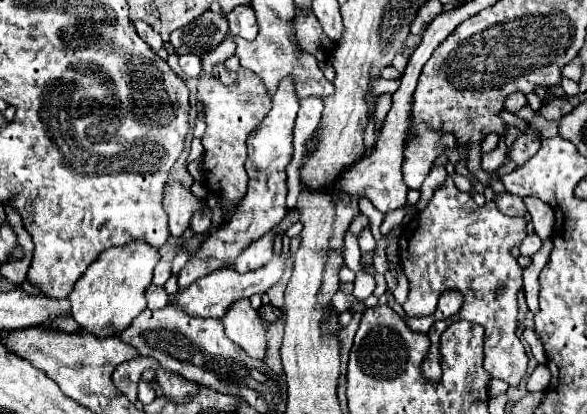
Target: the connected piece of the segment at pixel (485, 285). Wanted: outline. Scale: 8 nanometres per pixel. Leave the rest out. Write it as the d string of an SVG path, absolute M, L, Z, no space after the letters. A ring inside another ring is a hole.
M447 177L445 185L435 191L431 201L423 211L419 211L413 221L409 221L399 237L399 257L401 267L409 279L409 297L403 303L403 311L411 317L433 315L437 309L437 299L445 291L459 291L467 297L467 303L459 309L457 315L449 317L447 323L455 319L467 319L471 323L479 323L485 329L485 369L491 377L503 379L509 385L519 385L519 381L527 373L527 353L521 345L517 331L517 293L523 285L523 267L511 255L511 247L519 247L527 237L527 221L517 217L503 215L493 201L487 201L479 207L469 193L463 193L455 187L453 179Z

